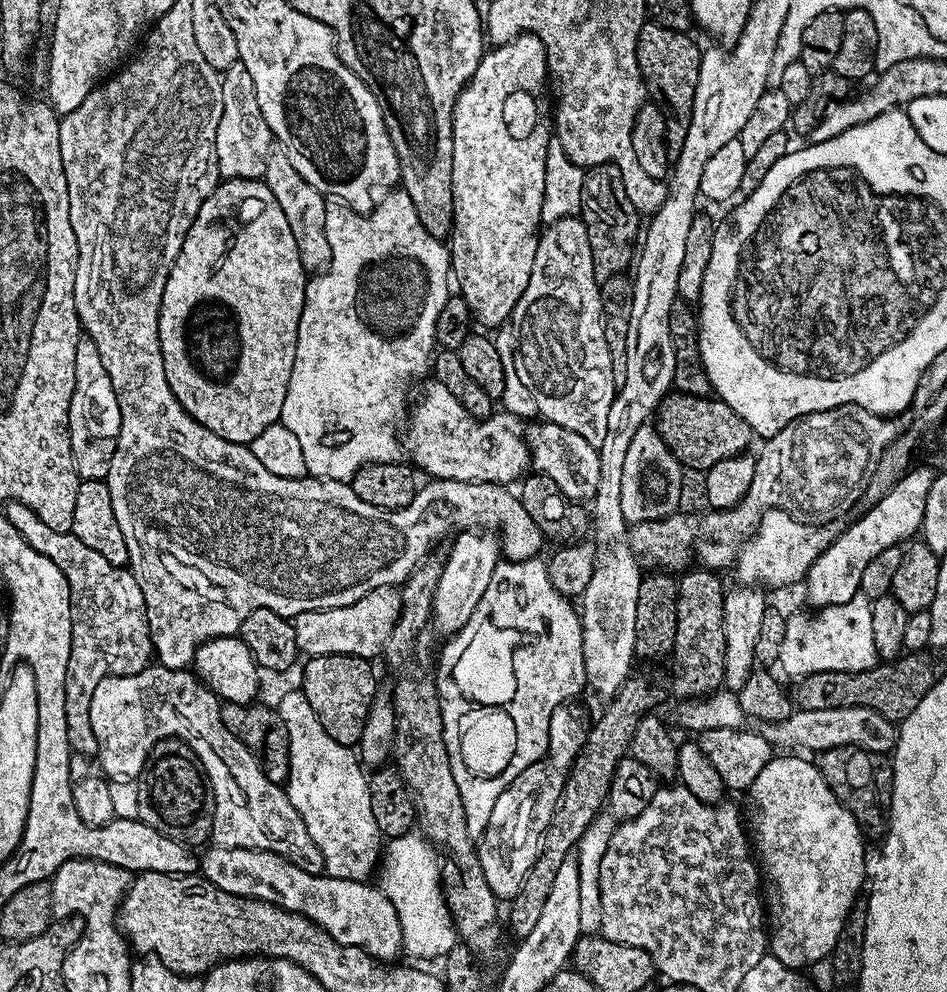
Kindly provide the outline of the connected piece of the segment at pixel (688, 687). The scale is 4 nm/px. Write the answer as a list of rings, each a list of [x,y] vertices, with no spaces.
[[[703,566],[694,568],[685,571],[678,580],[677,638],[672,648],[676,669],[672,672],[670,688],[680,698],[699,698],[721,691],[726,666],[726,634],[722,630],[726,584],[716,577],[719,575],[715,571]]]

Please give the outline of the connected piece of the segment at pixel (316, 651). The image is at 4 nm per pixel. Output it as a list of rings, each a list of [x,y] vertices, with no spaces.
[[[378,586],[358,602],[341,608],[325,608],[323,612],[303,612],[294,617],[296,641],[305,657],[362,656],[373,658],[385,651],[392,627],[400,617],[400,593],[395,587]]]

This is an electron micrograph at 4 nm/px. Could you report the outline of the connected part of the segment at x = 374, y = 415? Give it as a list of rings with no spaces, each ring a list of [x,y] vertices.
[[[392,190],[387,193],[388,196],[384,201],[377,203],[372,211],[362,213],[356,212],[347,204],[332,198],[326,203],[326,242],[330,244],[330,258],[328,259],[328,267],[319,274],[313,275],[309,279],[308,284],[304,288],[304,305],[302,306],[302,314],[298,322],[298,338],[296,339],[296,353],[294,354],[294,366],[290,374],[290,386],[286,386],[286,402],[282,402],[282,414],[280,415],[279,423],[286,426],[286,430],[290,430],[298,438],[298,443],[302,446],[302,458],[306,458],[306,466],[308,467],[308,476],[319,478],[322,480],[343,480],[351,481],[352,476],[363,464],[395,464],[402,456],[402,436],[398,431],[396,433],[396,420],[403,421],[406,413],[410,408],[410,396],[408,400],[408,383],[411,380],[416,380],[419,376],[427,377],[430,372],[430,361],[433,359],[434,353],[437,351],[438,345],[436,342],[436,327],[438,326],[438,314],[442,314],[442,306],[446,306],[450,295],[450,252],[446,247],[444,240],[434,238],[426,230],[426,226],[422,226],[422,222],[418,222],[418,210],[414,210],[414,202],[410,202],[410,194],[406,194],[403,190]]]

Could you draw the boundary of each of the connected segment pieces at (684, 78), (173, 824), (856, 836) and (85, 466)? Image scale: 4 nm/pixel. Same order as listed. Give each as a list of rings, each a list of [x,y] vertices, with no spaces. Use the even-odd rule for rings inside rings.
[[[645,22],[638,34],[638,66],[647,95],[664,111],[664,121],[668,127],[666,143],[672,154],[680,152],[686,142],[686,130],[690,130],[690,114],[694,110],[694,90],[698,82],[702,48],[690,37],[688,32],[670,30],[651,22]]]
[[[179,738],[160,740],[150,750],[144,770],[138,777],[139,820],[185,846],[207,845],[212,834],[214,794],[204,767],[188,743]]]
[[[776,754],[766,766],[762,766],[762,774],[754,778],[751,788],[747,789],[746,796],[752,799],[752,820],[756,823],[756,836],[754,832],[754,848],[758,853],[758,864],[762,869],[763,875],[770,883],[776,887],[776,892],[780,895],[780,901],[776,904],[776,925],[770,928],[770,952],[776,956],[779,962],[795,970],[807,969],[819,959],[831,957],[834,946],[838,942],[838,934],[842,934],[844,924],[848,920],[852,909],[857,907],[860,896],[860,887],[865,887],[866,876],[864,880],[864,843],[866,837],[860,830],[860,823],[856,816],[847,808],[838,797],[830,790],[826,778],[820,773],[819,767],[808,760],[803,760],[800,754]]]
[[[87,338],[80,339],[78,350],[74,350],[74,394],[70,398],[68,433],[76,475],[81,480],[107,481],[116,439],[120,437],[120,407],[110,374],[102,366],[102,354],[98,354],[98,346]]]

